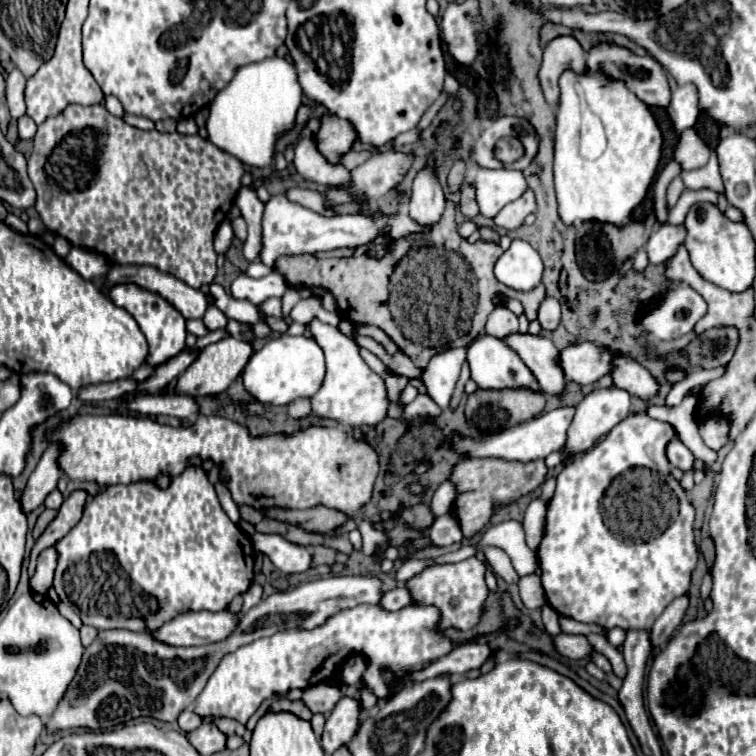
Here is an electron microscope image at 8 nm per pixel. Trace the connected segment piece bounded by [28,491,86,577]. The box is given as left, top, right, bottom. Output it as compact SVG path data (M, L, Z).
M74 491L60 507L56 519L44 529L44 533L36 539L32 551L30 551L30 563L28 563L28 574L31 577L36 569L36 559L40 551L56 545L78 521L86 505L86 493L84 491Z

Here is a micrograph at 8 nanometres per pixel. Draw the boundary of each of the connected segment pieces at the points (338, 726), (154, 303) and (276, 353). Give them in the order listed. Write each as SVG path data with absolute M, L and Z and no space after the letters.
M342 697L336 703L330 717L326 719L324 733L320 739L322 751L326 755L332 755L336 749L346 745L348 739L352 739L352 735L356 733L356 727L358 727L358 715L360 715L360 709L354 699Z
M126 283L124 287L112 287L112 291L108 293L108 299L114 301L118 307L124 307L138 321L142 333L148 337L150 365L160 365L184 349L184 339L186 339L184 317L174 307L168 307L168 303L160 299L160 295L152 295L150 291L140 291L140 287L132 287L132 283Z
M280 335L256 351L242 371L244 389L264 405L288 405L300 397L312 397L324 381L324 353L312 337Z

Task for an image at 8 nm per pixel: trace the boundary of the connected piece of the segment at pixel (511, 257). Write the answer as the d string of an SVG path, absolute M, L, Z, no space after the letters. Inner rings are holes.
M512 241L510 249L496 261L494 273L500 283L514 291L532 291L542 283L542 259L526 241Z

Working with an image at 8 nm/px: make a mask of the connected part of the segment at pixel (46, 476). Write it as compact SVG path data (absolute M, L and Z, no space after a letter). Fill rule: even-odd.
M48 445L44 451L38 467L30 475L22 497L20 497L20 509L24 515L32 513L36 507L40 507L50 491L56 489L56 483L62 475L60 467L56 467L56 451L60 451L56 445Z

